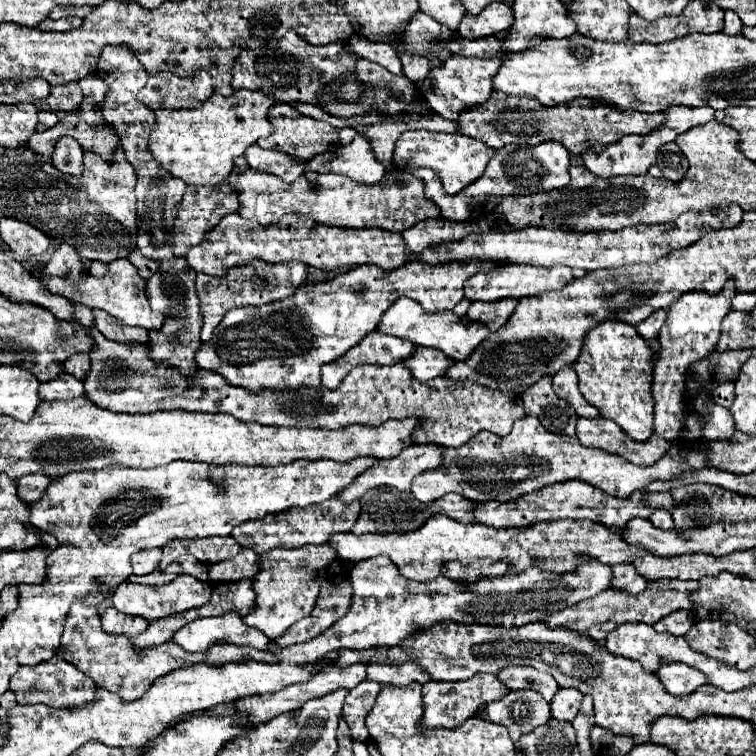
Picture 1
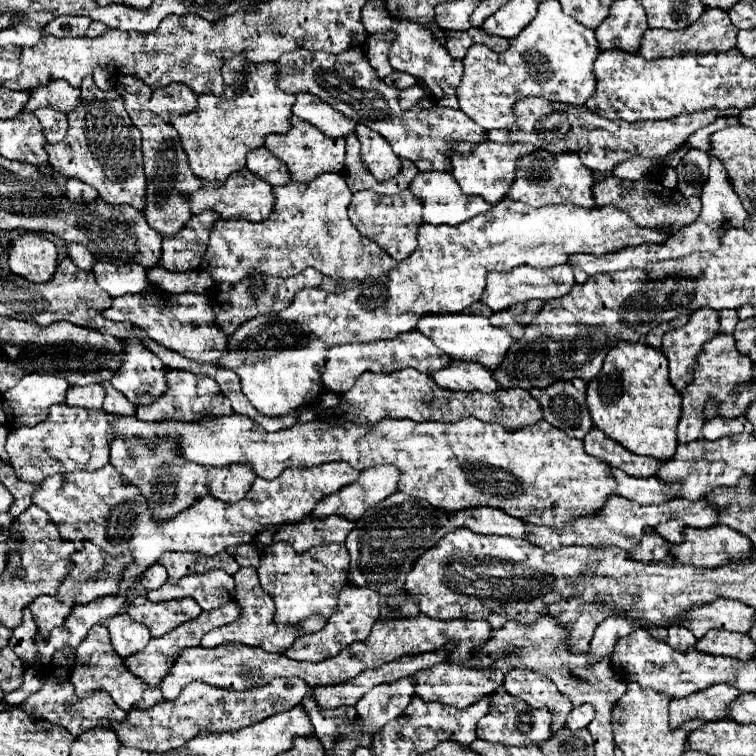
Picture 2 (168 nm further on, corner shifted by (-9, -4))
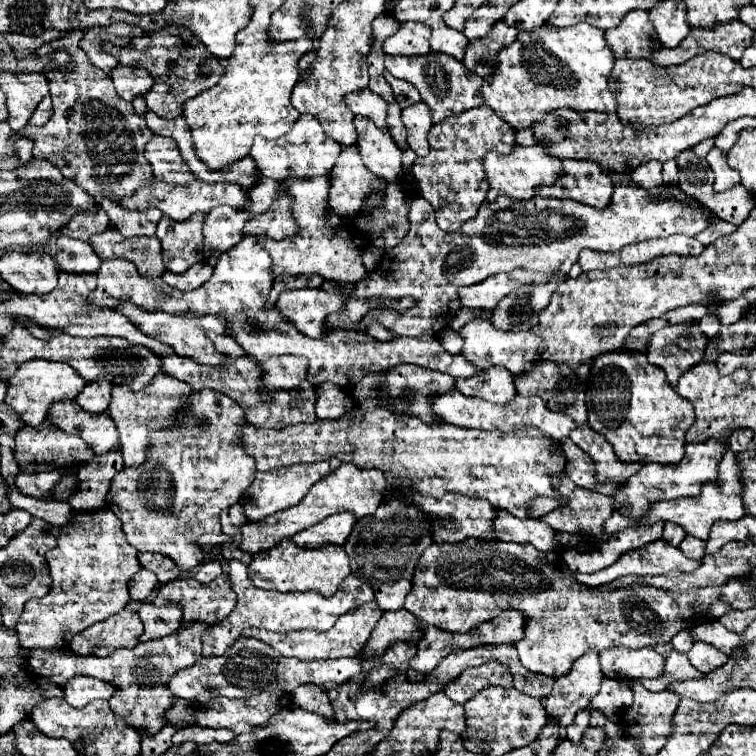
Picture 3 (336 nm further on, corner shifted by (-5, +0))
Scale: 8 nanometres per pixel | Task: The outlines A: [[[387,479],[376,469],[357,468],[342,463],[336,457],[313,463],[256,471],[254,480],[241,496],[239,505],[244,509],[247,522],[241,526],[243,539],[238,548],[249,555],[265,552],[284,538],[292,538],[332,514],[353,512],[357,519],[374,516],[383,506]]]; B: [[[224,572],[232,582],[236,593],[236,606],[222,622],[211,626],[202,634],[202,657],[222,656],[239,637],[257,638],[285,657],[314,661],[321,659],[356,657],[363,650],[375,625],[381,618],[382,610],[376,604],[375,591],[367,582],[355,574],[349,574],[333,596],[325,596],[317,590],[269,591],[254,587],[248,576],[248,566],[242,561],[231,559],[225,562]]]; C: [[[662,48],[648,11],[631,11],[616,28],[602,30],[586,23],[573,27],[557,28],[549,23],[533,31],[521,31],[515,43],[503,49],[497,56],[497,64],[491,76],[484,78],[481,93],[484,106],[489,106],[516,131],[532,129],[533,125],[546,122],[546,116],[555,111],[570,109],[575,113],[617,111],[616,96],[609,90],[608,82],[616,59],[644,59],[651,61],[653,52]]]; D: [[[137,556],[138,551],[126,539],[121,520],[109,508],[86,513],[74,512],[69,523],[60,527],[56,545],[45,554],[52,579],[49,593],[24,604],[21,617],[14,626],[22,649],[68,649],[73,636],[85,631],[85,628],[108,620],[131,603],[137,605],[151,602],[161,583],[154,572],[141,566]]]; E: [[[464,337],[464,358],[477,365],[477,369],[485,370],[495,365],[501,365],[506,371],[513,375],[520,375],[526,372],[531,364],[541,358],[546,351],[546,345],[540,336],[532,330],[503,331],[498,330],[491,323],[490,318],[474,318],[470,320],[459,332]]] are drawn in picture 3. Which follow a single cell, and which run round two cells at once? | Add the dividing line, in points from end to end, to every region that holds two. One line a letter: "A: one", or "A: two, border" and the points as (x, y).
A: two, border (342, 463), (330, 474), (319, 479), (298, 503), (265, 517), (247, 521)
B: two, border (375, 601), (347, 611), (325, 630), (273, 631), (248, 627), (241, 636)
C: two, border (606, 30), (605, 41), (616, 58)
D: two, border (141, 566), (128, 580), (126, 585), (131, 602)
E: one

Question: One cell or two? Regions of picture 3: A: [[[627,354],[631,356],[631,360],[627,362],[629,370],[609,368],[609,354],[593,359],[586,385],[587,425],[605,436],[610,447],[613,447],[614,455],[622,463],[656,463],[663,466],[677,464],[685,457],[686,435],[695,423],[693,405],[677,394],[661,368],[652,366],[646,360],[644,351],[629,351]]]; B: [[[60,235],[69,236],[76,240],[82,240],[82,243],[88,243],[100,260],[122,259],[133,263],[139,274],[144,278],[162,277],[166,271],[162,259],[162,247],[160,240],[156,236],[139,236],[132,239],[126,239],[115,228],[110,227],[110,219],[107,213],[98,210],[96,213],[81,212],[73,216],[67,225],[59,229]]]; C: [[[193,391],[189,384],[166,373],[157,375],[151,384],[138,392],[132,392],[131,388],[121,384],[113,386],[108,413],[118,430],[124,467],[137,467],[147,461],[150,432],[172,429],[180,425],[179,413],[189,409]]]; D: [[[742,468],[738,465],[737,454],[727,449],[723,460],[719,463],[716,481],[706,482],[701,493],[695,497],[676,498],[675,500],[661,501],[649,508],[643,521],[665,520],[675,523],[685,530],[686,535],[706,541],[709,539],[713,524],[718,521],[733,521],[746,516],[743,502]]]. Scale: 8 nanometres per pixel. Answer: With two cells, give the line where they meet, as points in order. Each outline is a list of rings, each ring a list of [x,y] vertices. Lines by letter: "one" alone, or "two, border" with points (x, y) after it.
A: one
B: two, border (109, 226), (105, 231), (94, 234), (88, 240), (88, 243)
C: one
D: one

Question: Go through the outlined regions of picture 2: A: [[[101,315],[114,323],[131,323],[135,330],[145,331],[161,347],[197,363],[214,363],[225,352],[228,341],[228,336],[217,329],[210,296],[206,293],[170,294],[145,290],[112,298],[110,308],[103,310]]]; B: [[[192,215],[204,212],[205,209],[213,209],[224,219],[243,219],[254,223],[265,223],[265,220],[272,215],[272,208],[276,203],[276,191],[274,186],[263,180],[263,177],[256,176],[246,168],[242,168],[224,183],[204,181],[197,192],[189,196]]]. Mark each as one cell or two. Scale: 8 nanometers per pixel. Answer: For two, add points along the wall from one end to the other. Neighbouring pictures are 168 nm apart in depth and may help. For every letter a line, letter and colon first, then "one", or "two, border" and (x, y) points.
A: one
B: one

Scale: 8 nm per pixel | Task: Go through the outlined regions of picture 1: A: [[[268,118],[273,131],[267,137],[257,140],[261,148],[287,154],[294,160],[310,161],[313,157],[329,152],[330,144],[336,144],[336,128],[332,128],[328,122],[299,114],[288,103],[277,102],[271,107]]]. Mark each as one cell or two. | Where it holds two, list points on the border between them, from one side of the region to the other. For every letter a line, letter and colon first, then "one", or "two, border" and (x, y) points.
A: one

